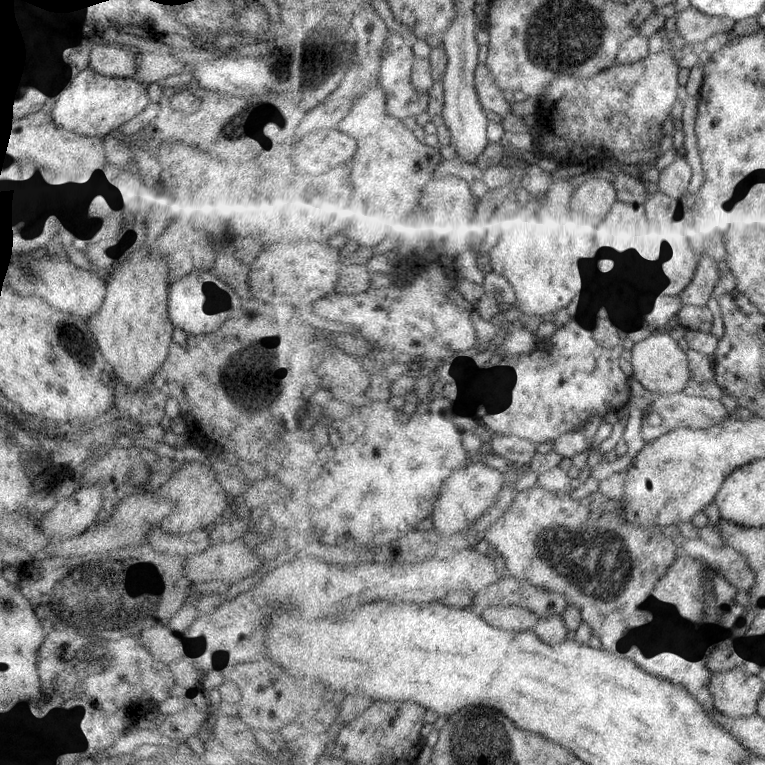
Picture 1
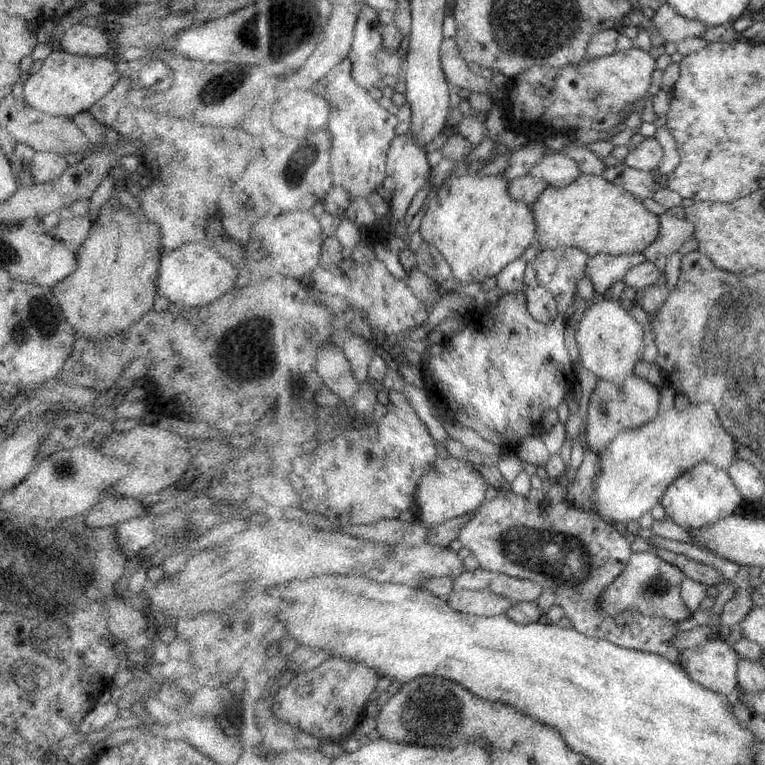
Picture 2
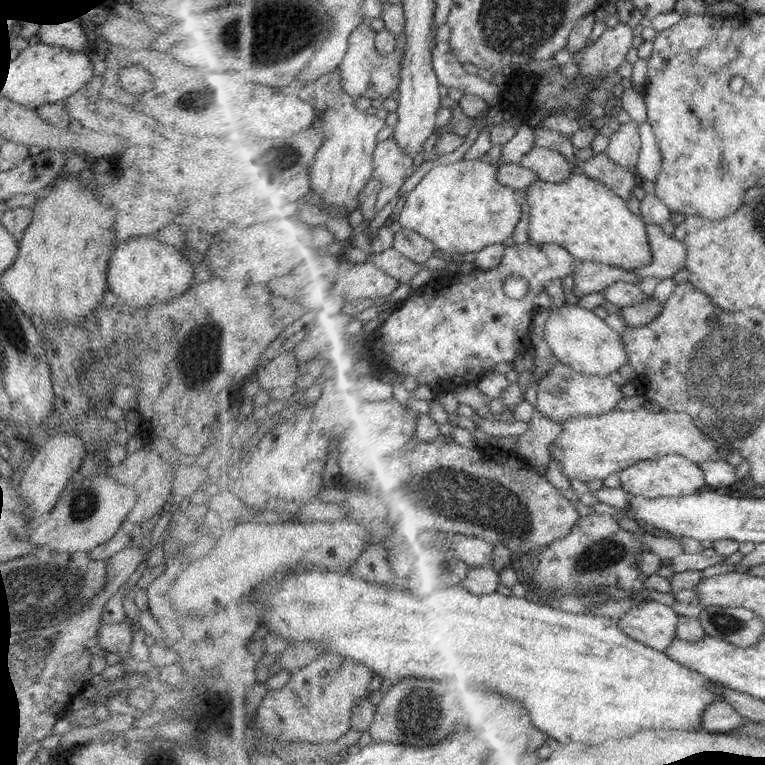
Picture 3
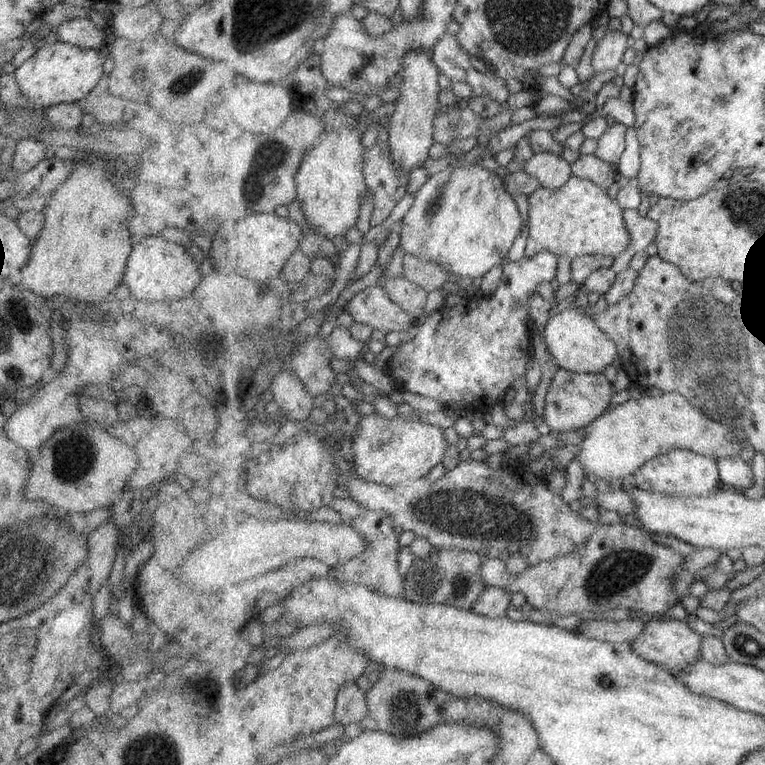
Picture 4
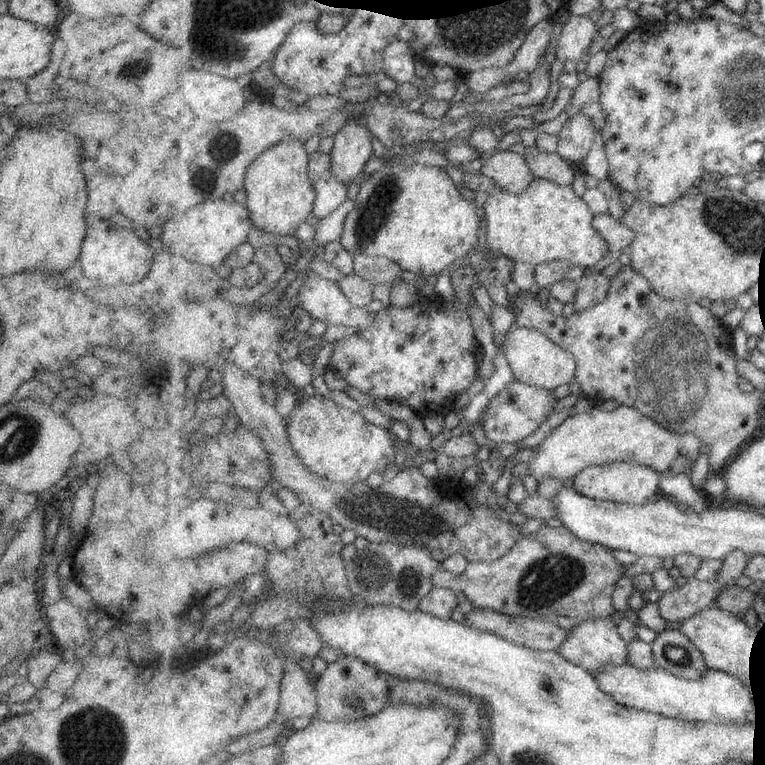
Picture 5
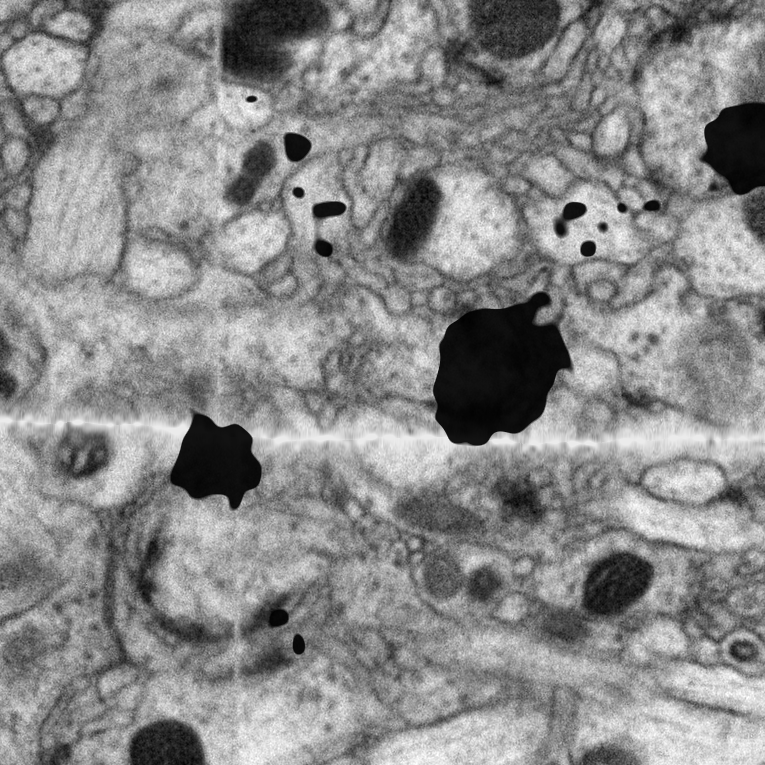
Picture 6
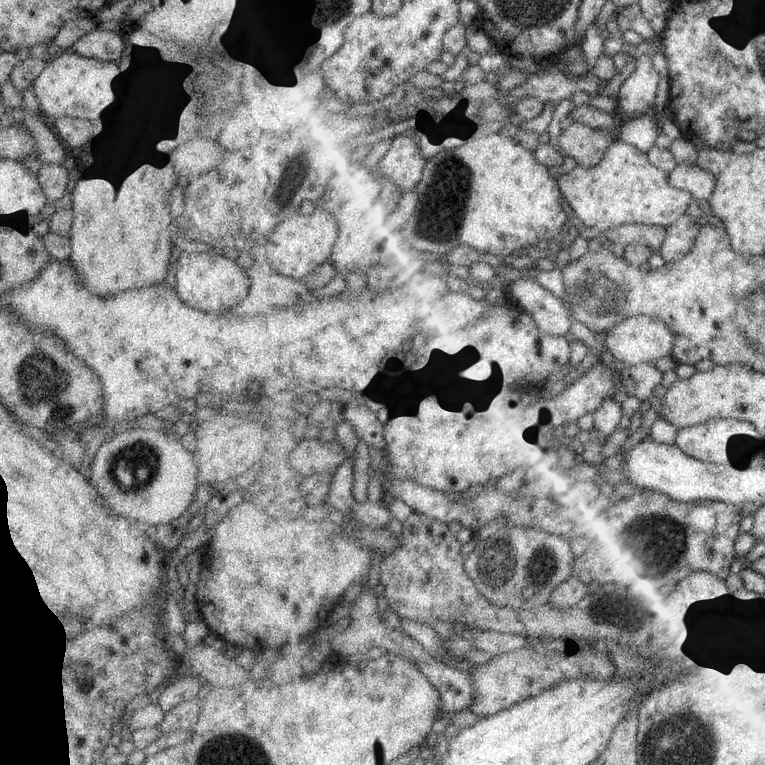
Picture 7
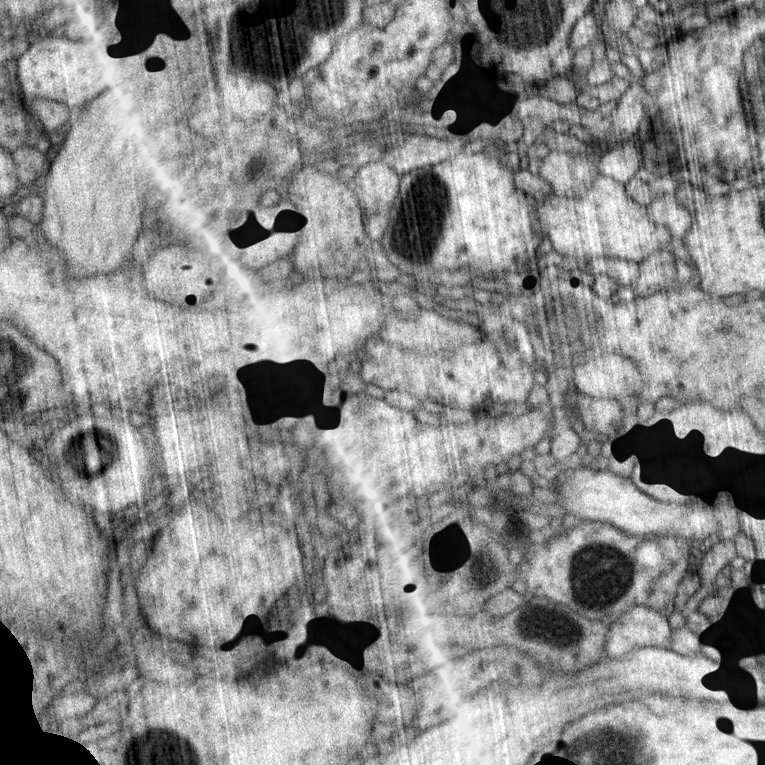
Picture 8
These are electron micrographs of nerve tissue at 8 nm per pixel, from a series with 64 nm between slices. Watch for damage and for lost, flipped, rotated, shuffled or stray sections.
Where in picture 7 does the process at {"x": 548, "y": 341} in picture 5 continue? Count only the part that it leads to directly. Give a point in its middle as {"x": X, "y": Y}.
{"x": 633, "y": 340}

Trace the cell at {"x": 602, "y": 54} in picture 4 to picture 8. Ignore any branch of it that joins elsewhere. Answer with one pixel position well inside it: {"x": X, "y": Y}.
{"x": 622, "y": 12}

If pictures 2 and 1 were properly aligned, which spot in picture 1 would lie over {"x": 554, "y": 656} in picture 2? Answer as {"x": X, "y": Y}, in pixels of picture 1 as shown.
{"x": 584, "y": 680}

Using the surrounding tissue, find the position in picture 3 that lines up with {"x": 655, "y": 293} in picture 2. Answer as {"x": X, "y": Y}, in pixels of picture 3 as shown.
{"x": 639, "y": 316}

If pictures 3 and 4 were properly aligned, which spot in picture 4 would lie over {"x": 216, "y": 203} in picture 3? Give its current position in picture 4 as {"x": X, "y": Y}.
{"x": 208, "y": 195}

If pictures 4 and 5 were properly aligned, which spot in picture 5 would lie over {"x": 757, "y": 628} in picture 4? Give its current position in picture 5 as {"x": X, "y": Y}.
{"x": 688, "y": 638}

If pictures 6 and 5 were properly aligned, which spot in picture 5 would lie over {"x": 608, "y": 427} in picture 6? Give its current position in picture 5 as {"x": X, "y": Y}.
{"x": 565, "y": 423}

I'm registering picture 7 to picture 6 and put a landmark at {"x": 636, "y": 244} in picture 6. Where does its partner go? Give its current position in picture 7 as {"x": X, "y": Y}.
{"x": 670, "y": 204}

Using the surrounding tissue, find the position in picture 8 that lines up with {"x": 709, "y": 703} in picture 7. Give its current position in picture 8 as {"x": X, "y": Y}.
{"x": 631, "y": 725}

